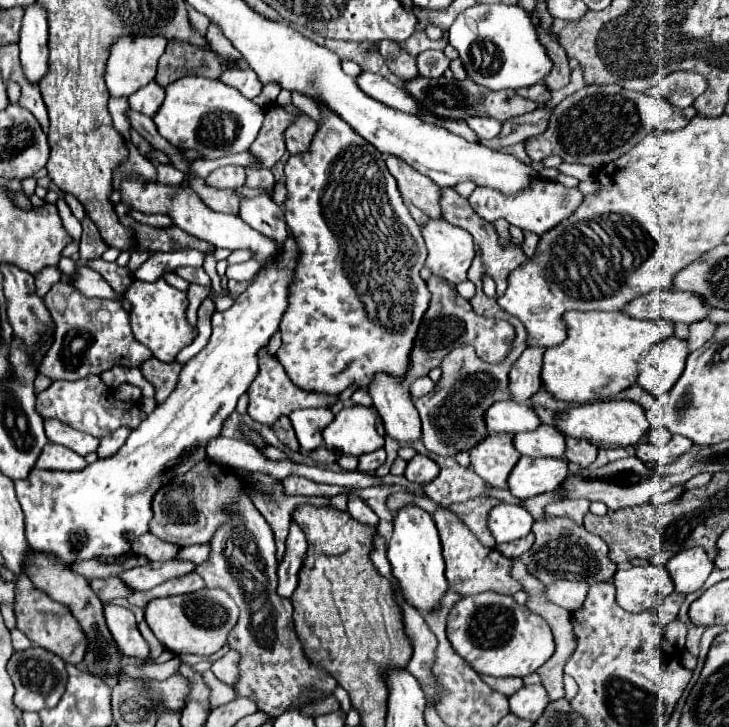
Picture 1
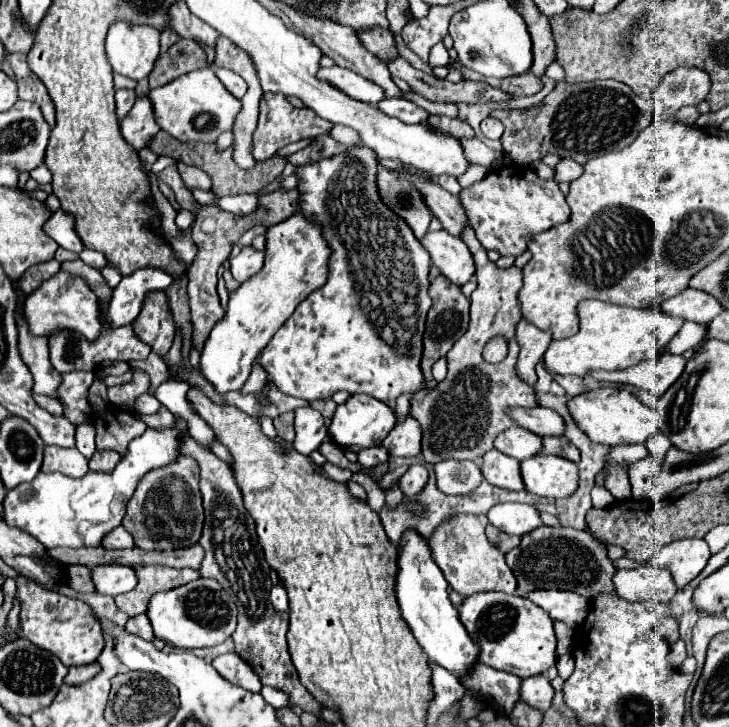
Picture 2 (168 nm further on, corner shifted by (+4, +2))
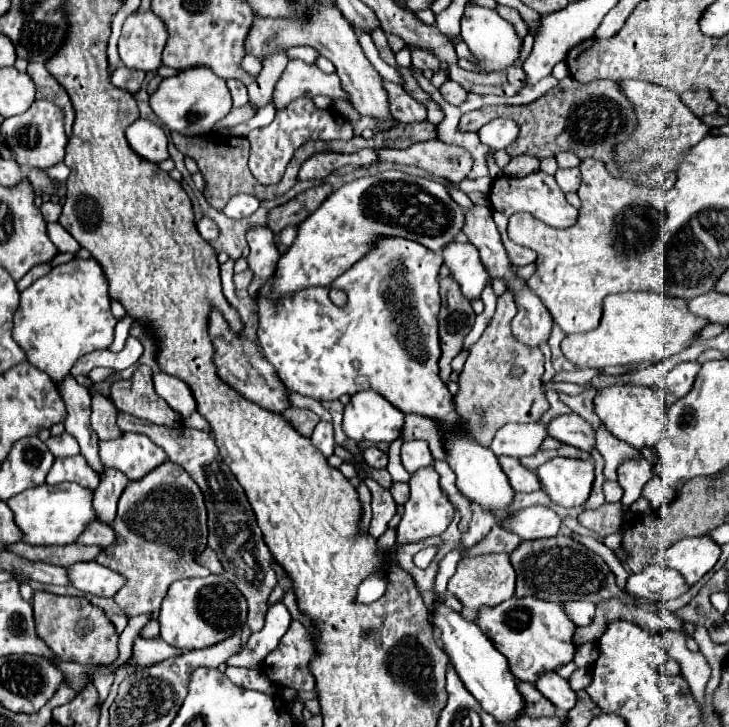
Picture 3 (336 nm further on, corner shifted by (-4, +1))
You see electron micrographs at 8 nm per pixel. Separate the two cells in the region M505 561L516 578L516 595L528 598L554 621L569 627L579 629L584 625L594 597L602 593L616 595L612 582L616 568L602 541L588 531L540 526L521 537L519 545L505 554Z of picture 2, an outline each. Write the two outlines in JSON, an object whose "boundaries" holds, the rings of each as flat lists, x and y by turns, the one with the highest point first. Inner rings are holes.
{"boundaries":[[[540,526,521,537,519,545,505,554,505,561,516,578,516,595,521,597,550,589,572,591,590,602,602,593,616,595,612,582,616,568,602,541,588,531,564,526]],[[539,590,530,592,526,598,543,608,554,621,577,629,584,625,591,607,590,601,572,591]]]}

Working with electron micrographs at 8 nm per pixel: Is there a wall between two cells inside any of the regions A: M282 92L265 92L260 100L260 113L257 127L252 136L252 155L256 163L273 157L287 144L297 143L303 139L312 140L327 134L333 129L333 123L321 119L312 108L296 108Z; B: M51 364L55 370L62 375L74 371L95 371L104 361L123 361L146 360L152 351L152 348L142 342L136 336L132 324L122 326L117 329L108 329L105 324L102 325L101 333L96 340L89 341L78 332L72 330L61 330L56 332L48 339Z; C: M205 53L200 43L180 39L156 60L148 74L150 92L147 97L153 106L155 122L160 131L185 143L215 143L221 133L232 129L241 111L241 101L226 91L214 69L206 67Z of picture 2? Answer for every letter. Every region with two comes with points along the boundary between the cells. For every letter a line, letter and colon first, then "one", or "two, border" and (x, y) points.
A: one
B: one
C: two, border (205, 67), (187, 71), (167, 83), (150, 90)

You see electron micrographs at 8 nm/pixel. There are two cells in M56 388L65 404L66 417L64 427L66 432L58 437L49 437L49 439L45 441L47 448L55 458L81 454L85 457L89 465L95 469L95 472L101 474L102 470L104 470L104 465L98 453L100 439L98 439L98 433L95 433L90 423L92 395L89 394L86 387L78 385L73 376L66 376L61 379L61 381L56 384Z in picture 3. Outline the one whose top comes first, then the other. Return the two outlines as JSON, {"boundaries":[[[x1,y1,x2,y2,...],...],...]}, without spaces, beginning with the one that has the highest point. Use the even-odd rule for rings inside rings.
{"boundaries":[[[73,376,61,379,56,384,56,388,65,404,64,427,66,432,76,437,80,454,85,457,95,472,101,474,104,465,98,453,100,439,90,423,92,395,86,387,78,385]],[[67,432,58,437,49,437,45,444,47,444,47,448,55,458,80,454,80,447,76,437]]]}

